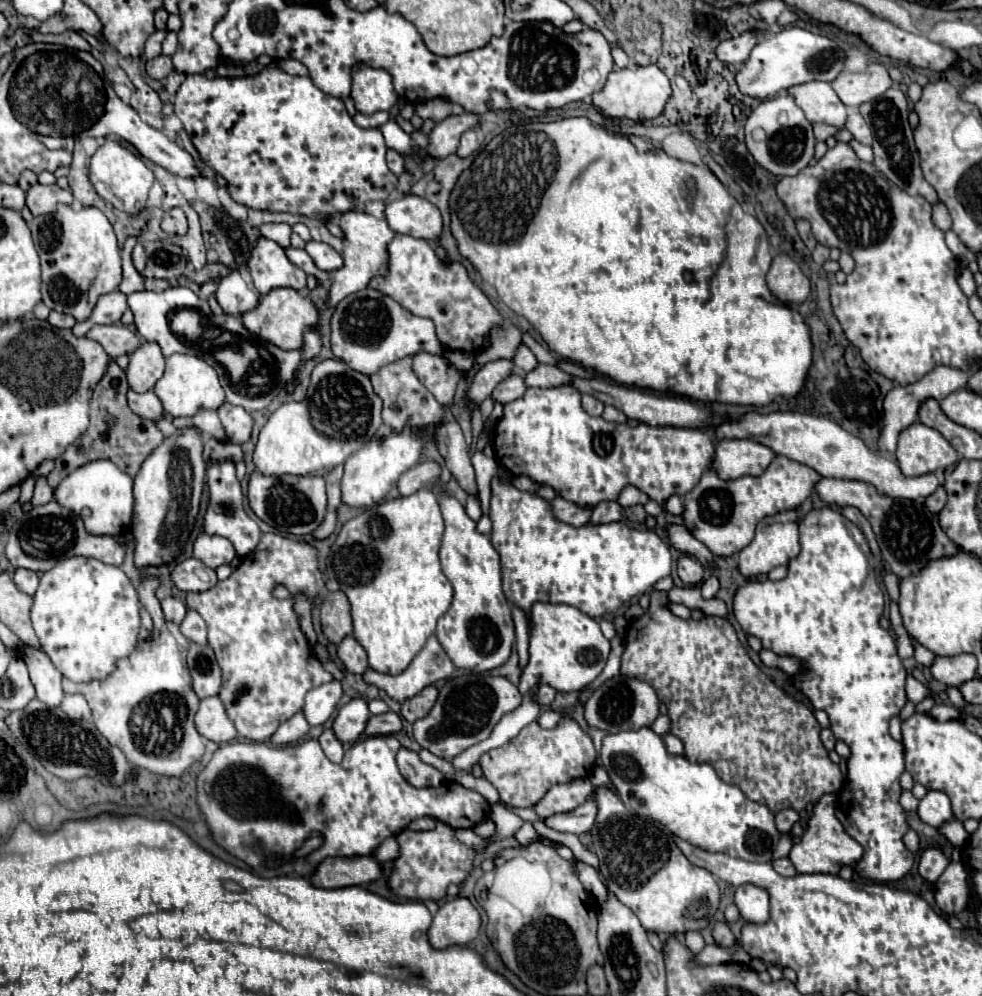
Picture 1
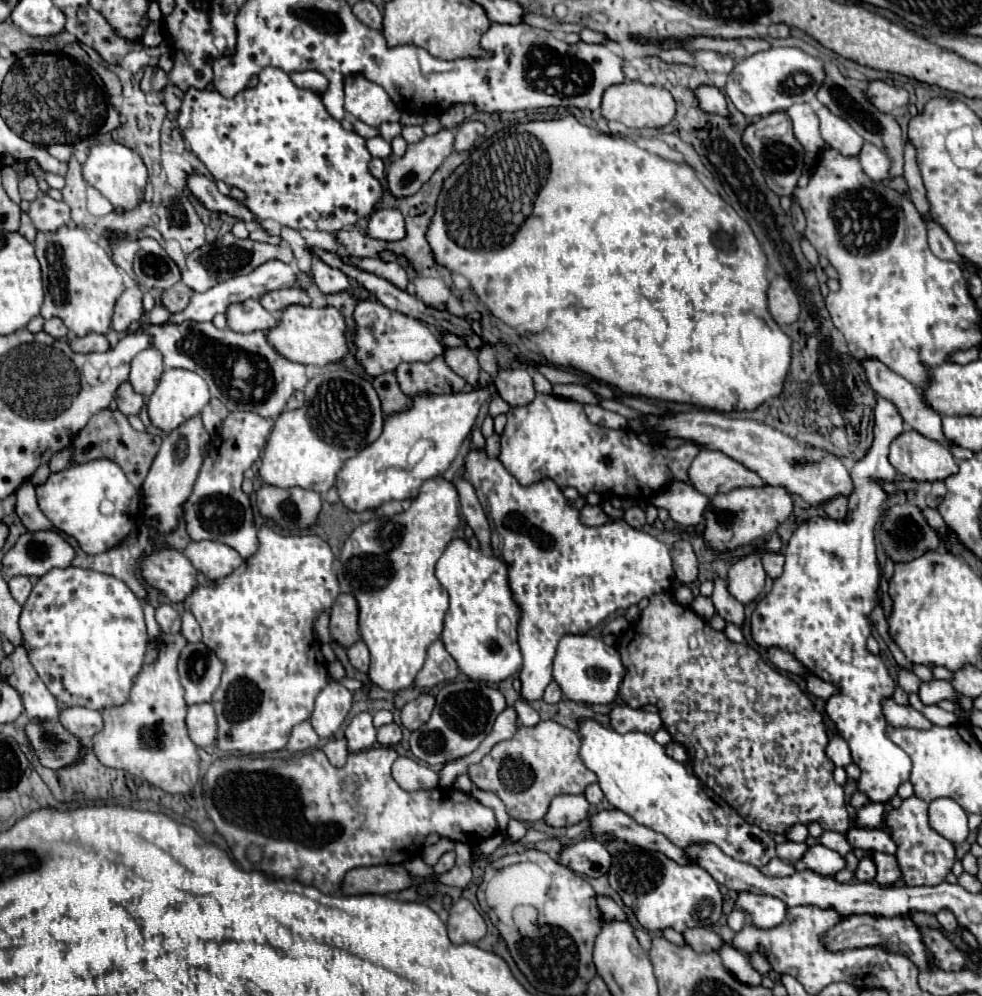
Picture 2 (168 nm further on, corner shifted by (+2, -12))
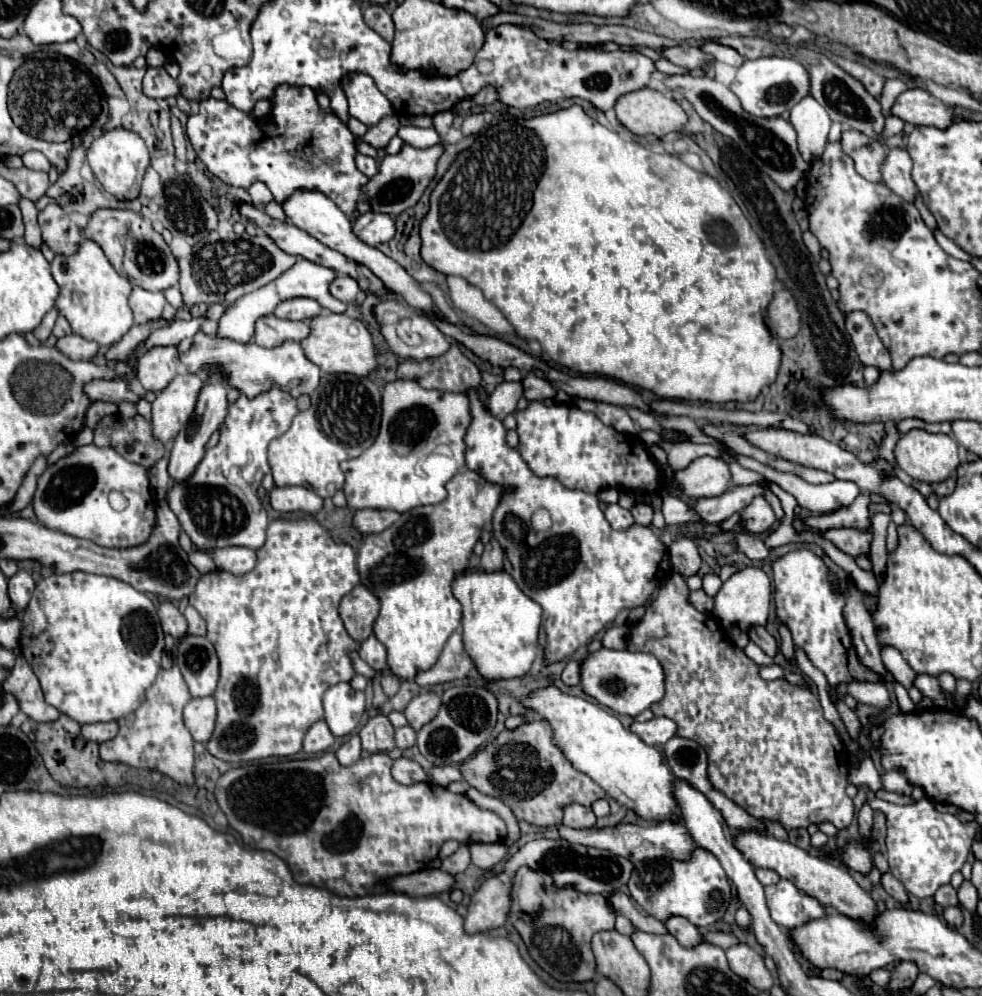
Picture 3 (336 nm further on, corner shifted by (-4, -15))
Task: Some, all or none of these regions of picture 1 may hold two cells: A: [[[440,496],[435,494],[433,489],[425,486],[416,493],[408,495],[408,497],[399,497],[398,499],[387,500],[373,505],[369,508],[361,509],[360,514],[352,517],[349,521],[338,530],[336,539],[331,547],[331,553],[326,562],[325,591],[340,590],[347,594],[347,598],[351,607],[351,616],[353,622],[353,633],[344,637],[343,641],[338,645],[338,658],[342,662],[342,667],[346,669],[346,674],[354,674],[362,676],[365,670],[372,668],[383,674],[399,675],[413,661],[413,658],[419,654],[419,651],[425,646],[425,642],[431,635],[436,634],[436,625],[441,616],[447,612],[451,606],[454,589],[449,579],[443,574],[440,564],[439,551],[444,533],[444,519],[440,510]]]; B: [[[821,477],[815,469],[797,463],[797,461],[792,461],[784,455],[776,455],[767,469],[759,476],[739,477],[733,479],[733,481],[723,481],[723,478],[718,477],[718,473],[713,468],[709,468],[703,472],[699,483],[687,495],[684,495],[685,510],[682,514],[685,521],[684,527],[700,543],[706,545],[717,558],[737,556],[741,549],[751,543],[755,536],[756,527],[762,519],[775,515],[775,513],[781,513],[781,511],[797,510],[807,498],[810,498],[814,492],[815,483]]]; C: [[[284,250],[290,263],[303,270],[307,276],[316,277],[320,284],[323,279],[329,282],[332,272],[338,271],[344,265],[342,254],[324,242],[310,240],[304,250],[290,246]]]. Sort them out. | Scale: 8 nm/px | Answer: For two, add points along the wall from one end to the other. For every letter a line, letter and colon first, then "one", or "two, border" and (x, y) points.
A: two, border (352, 634), (364, 648), (368, 667)
B: one
C: two, border (304, 249), (319, 268), (330, 274)

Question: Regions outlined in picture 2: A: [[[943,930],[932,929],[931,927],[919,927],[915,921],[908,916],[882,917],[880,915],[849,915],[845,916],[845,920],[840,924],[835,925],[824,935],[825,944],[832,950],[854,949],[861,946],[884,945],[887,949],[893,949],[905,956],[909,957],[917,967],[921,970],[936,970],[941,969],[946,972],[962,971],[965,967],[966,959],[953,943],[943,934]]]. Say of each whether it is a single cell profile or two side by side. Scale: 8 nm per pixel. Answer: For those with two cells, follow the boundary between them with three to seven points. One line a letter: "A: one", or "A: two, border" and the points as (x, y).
A: two, border (919, 927), (926, 961), (936, 968)

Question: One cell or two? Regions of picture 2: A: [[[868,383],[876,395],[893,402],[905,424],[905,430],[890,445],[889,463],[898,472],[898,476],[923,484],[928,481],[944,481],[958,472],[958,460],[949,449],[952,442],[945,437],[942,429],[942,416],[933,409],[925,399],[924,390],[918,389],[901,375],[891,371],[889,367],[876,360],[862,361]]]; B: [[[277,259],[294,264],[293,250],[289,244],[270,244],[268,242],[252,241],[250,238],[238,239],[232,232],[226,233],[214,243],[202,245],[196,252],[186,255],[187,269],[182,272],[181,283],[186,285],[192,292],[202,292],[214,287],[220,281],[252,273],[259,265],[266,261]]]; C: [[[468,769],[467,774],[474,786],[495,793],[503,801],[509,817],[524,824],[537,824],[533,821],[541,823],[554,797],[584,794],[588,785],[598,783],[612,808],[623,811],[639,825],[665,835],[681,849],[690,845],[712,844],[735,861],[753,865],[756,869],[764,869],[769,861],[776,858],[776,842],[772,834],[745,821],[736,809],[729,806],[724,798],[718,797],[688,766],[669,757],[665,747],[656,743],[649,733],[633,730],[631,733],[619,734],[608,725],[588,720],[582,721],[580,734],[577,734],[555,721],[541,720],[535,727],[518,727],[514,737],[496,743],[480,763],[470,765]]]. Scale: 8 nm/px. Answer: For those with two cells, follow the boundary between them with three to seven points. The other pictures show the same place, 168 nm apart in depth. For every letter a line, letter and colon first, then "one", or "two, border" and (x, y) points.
A: two, border (905, 429), (914, 429), (924, 436), (949, 447)
B: one
C: two, border (580, 734), (580, 758), (597, 777), (598, 782)

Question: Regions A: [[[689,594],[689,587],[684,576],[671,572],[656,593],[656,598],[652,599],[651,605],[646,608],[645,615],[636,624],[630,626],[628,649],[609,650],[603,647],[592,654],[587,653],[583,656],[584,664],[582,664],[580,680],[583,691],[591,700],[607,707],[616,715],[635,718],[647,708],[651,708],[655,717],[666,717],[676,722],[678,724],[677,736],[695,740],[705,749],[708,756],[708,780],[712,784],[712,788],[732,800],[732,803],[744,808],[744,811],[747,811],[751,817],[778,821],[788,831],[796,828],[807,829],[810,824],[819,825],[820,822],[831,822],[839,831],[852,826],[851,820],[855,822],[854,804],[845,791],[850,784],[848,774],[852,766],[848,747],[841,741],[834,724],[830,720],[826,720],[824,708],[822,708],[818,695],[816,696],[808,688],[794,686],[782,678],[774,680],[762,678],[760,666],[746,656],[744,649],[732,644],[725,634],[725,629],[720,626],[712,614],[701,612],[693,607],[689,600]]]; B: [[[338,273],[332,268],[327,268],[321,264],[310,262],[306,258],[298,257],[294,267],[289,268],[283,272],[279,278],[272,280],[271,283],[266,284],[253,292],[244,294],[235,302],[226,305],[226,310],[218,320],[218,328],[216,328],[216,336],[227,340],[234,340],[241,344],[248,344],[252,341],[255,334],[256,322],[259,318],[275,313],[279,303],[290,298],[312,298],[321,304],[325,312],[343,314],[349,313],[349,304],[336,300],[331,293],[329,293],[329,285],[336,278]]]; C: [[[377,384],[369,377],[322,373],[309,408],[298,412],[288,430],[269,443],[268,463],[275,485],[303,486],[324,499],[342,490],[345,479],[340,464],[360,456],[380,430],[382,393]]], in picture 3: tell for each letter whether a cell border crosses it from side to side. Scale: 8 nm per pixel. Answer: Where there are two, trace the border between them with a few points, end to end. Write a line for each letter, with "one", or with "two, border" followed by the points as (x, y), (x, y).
A: two, border (627, 649), (652, 653), (665, 671), (664, 695), (657, 703), (650, 707)
B: one
C: one

